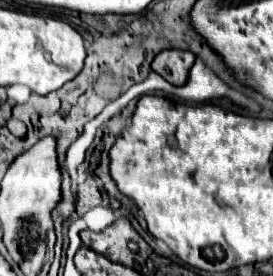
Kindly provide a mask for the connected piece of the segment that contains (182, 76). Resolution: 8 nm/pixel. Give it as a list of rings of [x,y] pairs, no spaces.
[[[162,50],[152,60],[152,70],[168,82],[182,86],[188,80],[188,72],[194,64],[194,54],[188,50]]]

